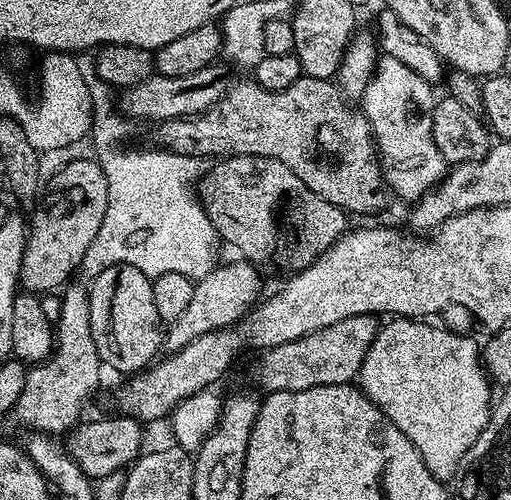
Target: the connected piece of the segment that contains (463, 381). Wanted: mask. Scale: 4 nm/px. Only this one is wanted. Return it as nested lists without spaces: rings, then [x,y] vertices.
[[[392,317],[390,320],[384,321],[379,327],[377,336],[373,340],[373,344],[369,348],[369,352],[365,352],[365,360],[359,369],[357,385],[362,390],[371,403],[380,410],[383,415],[393,423],[401,432],[405,432],[405,436],[417,448],[417,452],[421,454],[421,460],[425,462],[425,468],[433,474],[435,478],[440,480],[454,479],[455,472],[458,470],[461,460],[465,456],[465,452],[469,452],[469,448],[473,444],[473,440],[477,440],[477,436],[481,436],[481,432],[485,428],[485,424],[491,415],[493,405],[493,394],[491,398],[492,383],[489,381],[487,371],[481,361],[480,343],[475,343],[466,333],[455,333],[452,329],[448,329],[443,324],[438,326],[430,326],[427,320],[412,320],[407,317]]]

